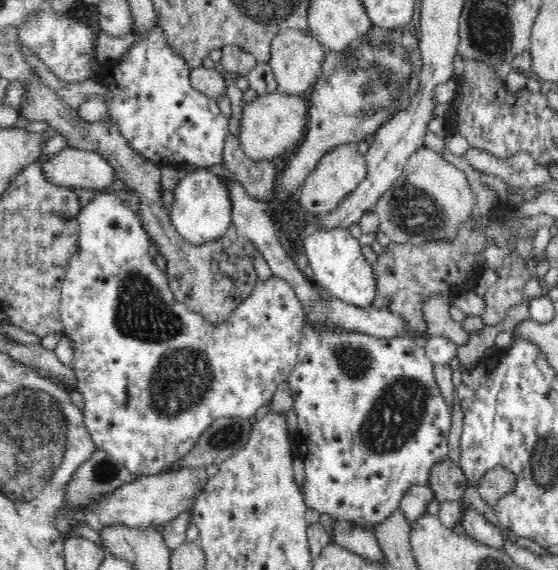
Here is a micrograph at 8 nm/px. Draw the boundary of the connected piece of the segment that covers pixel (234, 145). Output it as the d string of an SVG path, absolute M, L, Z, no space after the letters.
M233 134L226 137L225 149L223 149L222 166L233 174L247 193L266 204L272 201L272 193L277 177L277 167L271 160L253 160L249 158L239 138Z

